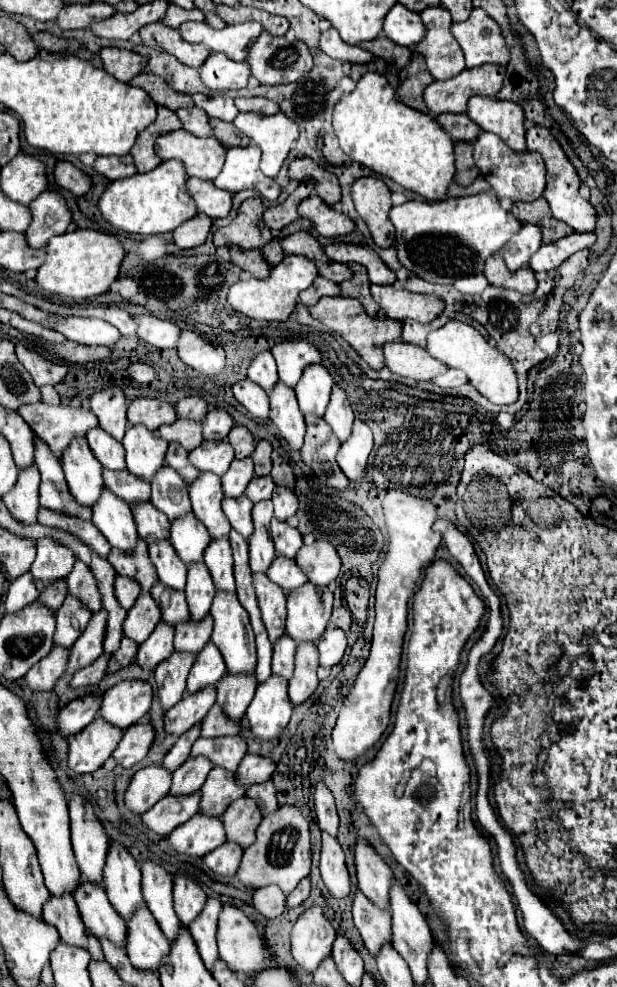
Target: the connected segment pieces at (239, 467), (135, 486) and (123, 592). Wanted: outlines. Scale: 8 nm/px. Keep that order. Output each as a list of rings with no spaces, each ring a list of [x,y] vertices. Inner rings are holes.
[[[248,458],[234,460],[228,468],[228,472],[222,476],[222,486],[224,486],[224,496],[238,498],[244,494],[248,482],[254,476],[254,462]]]
[[[108,468],[102,470],[104,484],[110,488],[116,496],[126,500],[128,504],[136,502],[148,502],[150,500],[150,482],[148,480],[136,480],[136,476],[130,476],[130,472],[110,472]]]
[[[116,576],[114,588],[116,588],[116,598],[122,604],[122,608],[130,610],[134,606],[134,602],[136,602],[138,594],[140,594],[138,584],[134,584],[134,580],[130,580],[128,576]]]

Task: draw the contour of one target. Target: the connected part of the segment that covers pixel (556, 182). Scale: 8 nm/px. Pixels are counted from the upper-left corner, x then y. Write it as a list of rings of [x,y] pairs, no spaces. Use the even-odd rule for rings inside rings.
[[[532,126],[526,132],[526,142],[528,142],[528,150],[540,152],[544,162],[546,162],[548,186],[546,186],[544,198],[548,200],[554,218],[566,222],[576,232],[594,232],[594,228],[596,228],[596,208],[590,204],[590,200],[580,196],[580,192],[578,192],[580,190],[580,176],[578,176],[576,168],[572,166],[572,162],[568,160],[568,156],[564,154],[564,150],[558,144],[556,136],[548,128],[544,128],[544,126]]]

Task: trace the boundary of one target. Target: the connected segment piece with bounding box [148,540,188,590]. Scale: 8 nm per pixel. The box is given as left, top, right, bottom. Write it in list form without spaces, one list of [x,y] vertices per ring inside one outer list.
[[[162,540],[162,544],[148,544],[148,550],[158,570],[158,580],[168,588],[184,590],[188,568],[178,560],[178,556],[174,556],[174,548],[170,548],[170,542]]]

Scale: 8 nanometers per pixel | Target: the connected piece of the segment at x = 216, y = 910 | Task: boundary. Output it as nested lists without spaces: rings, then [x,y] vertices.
[[[208,896],[206,908],[198,914],[198,920],[194,920],[194,924],[188,926],[208,970],[212,970],[214,960],[218,958],[216,928],[218,928],[218,914],[220,914],[220,910],[222,910],[222,902],[212,898],[212,896]]]

